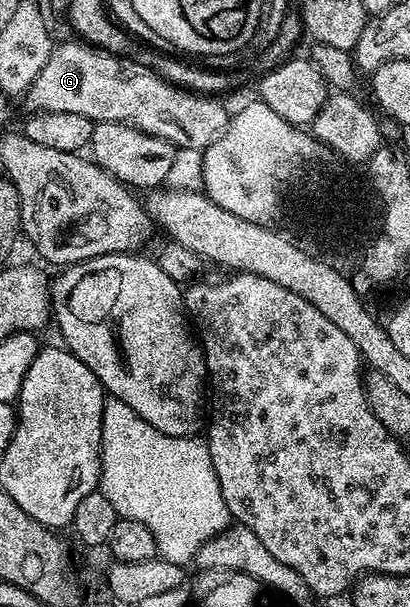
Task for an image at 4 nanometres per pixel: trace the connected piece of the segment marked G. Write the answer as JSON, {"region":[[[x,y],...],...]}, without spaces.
{"region":[[[83,41],[76,43],[57,42],[52,48],[45,68],[37,75],[37,79],[29,85],[26,99],[32,106],[33,112],[49,111],[50,113],[82,113],[82,117],[97,123],[128,123],[140,131],[150,133],[159,139],[165,139],[173,147],[189,147],[203,152],[210,144],[228,128],[230,111],[220,104],[219,98],[210,95],[198,95],[195,91],[186,91],[169,83],[146,65],[138,65],[133,59],[125,59],[122,55],[115,55],[103,51],[101,47]]]}

